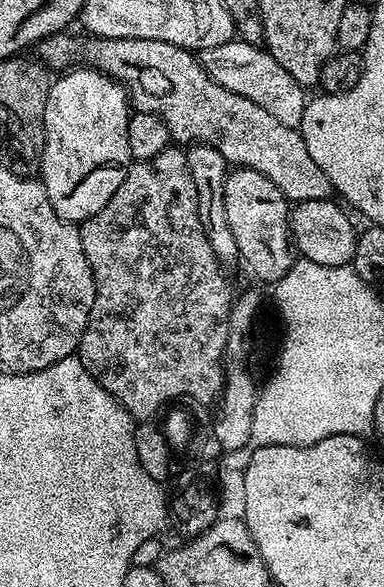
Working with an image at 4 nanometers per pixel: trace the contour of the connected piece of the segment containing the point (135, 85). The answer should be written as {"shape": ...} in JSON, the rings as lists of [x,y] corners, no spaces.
{"shape":[[[69,31],[53,33],[36,46],[36,56],[50,70],[68,70],[82,57],[86,66],[106,73],[125,87],[136,112],[159,114],[163,123],[167,123],[174,142],[185,147],[194,143],[215,147],[230,166],[259,171],[259,175],[271,179],[290,203],[311,199],[328,201],[334,196],[331,179],[327,179],[327,175],[319,171],[315,159],[311,159],[300,132],[283,127],[279,119],[251,103],[251,99],[243,99],[243,95],[219,87],[190,50],[159,39],[90,36],[84,45],[71,34]]]}

